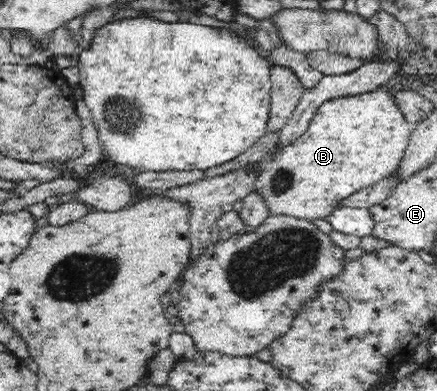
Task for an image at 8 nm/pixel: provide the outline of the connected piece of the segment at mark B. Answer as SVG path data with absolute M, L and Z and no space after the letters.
M386 87L359 96L324 102L308 127L297 138L276 147L263 161L253 195L262 200L270 215L288 215L307 221L327 220L355 192L379 182L395 170L406 152L411 132L396 109Z

